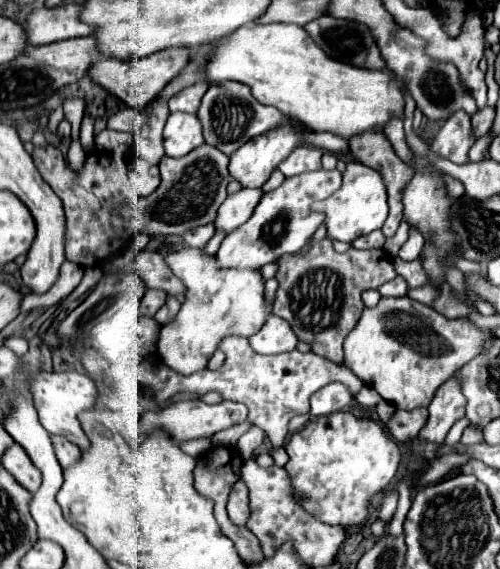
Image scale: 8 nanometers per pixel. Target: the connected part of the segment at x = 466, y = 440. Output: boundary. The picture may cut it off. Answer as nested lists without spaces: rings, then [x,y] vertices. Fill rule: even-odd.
[[[469,426],[461,436],[461,444],[477,444],[477,442],[483,442],[483,428],[477,426],[477,430],[473,430],[473,426]]]

